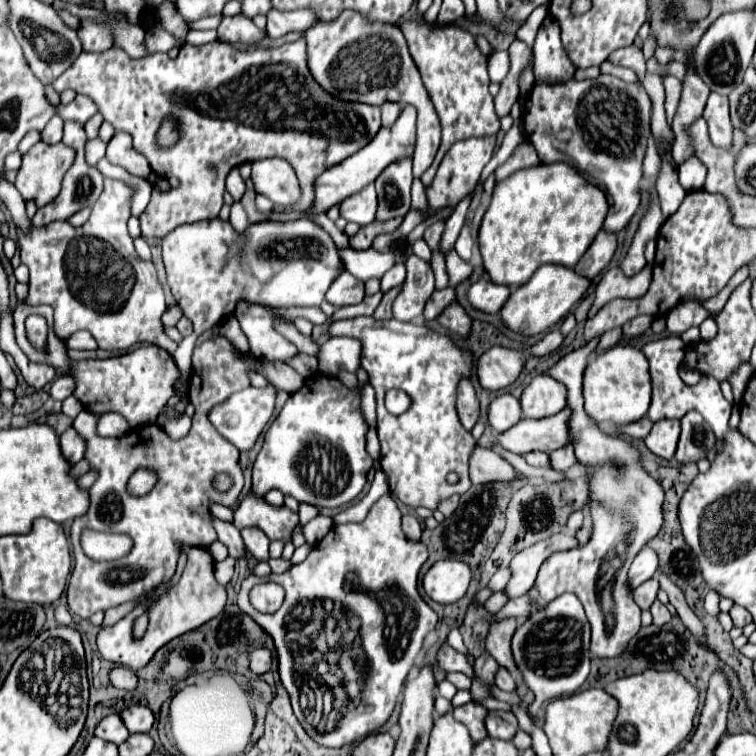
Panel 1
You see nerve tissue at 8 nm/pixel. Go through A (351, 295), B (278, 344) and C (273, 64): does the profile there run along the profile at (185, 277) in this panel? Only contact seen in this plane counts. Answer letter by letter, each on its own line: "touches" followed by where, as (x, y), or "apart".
A: touches (331, 283)
B: touches (250, 302)
C: touches (188, 224)

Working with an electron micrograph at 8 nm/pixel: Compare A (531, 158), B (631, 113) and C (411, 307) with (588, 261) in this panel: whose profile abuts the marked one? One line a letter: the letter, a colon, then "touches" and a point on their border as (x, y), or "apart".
A: apart
B: touches (610, 232)
C: apart

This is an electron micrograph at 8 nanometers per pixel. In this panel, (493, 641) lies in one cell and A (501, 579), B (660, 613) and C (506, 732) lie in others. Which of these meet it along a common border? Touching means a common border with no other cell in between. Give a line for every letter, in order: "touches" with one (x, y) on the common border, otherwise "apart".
A: apart
B: apart
C: apart

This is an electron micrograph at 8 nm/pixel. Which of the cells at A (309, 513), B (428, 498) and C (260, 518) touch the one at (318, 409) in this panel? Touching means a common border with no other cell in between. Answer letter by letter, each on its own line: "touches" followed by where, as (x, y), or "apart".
A: touches (312, 505)
B: touches (366, 371)
C: touches (256, 496)

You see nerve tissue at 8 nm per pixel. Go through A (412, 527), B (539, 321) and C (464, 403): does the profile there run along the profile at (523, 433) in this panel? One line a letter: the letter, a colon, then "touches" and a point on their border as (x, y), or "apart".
A: apart
B: apart
C: apart

